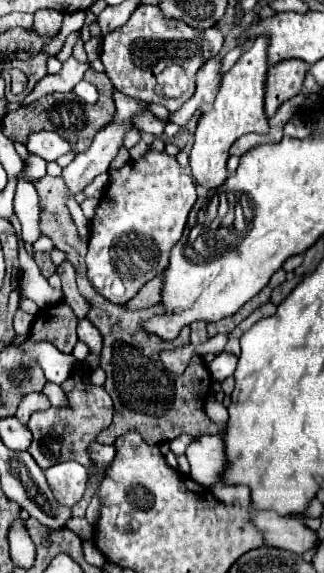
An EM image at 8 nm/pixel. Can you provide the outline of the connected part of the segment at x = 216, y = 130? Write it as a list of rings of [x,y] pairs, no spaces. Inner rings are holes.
[[[257,37],[255,45],[241,55],[241,59],[225,73],[221,89],[215,97],[215,103],[209,113],[203,113],[195,131],[195,143],[189,153],[189,165],[195,181],[205,189],[215,189],[227,179],[227,159],[229,147],[247,133],[261,133],[269,131],[269,121],[265,115],[265,81],[267,81],[267,43],[269,37]]]

